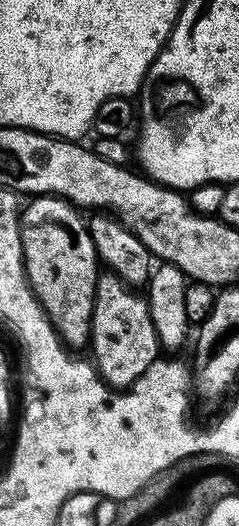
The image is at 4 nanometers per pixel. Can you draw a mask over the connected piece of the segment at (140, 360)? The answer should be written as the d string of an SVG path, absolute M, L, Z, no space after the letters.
M104 274L97 279L92 311L91 359L96 371L113 390L132 385L161 355L160 339L156 337L154 322L150 318L148 301L139 291L133 290L117 276Z

